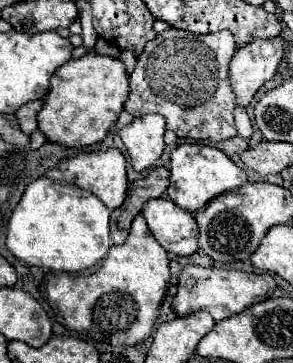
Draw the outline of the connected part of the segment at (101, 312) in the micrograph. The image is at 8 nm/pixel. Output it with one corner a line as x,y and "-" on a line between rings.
138,215
126,243
112,245
98,271
84,277
48,273
42,293
64,327
96,341
108,341
110,345
136,345
150,337
168,281
170,269
166,249
152,237
144,217

